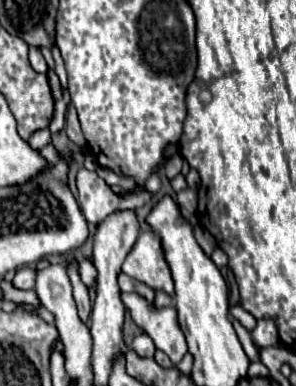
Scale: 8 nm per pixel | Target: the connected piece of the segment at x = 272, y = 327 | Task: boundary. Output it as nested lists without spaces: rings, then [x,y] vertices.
[[[260,319],[252,331],[252,341],[258,347],[272,347],[278,341],[278,325],[274,319]]]

